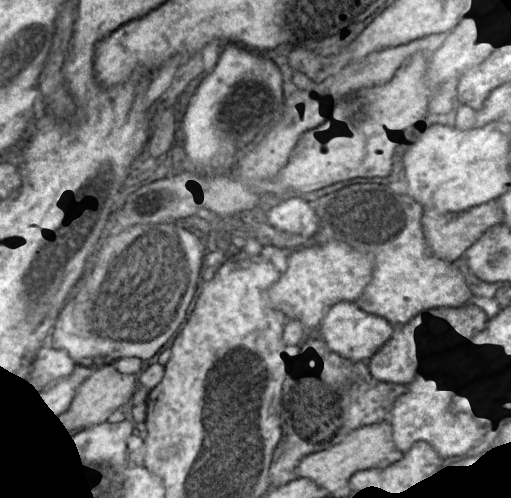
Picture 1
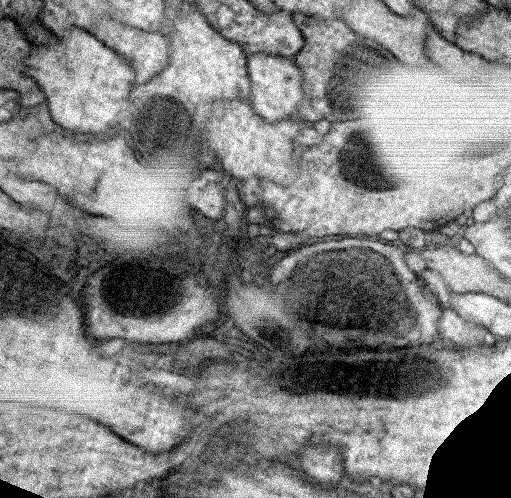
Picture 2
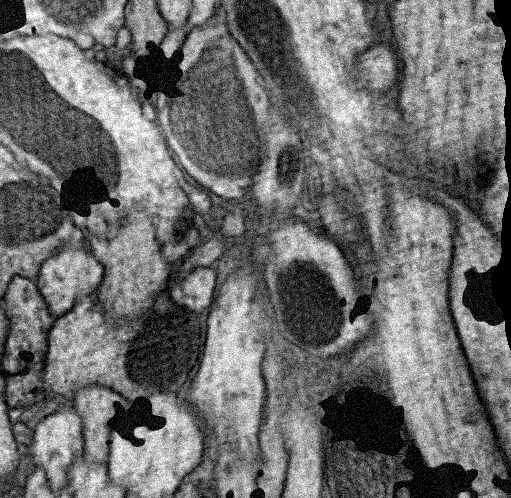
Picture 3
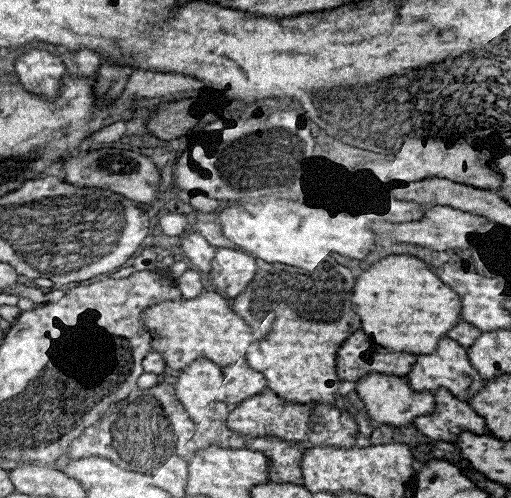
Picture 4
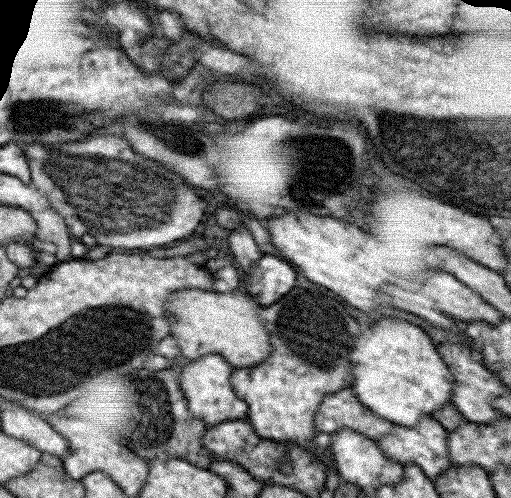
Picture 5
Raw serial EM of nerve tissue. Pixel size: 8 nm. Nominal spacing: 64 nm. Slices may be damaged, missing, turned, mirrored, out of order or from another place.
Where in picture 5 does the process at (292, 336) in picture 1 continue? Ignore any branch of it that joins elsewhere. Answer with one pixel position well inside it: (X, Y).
(167, 348)

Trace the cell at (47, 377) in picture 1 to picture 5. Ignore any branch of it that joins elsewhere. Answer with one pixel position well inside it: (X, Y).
(9, 158)

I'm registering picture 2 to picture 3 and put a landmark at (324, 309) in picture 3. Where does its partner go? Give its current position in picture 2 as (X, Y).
(133, 301)

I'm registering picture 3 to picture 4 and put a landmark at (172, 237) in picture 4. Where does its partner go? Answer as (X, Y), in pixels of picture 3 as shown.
(220, 222)

